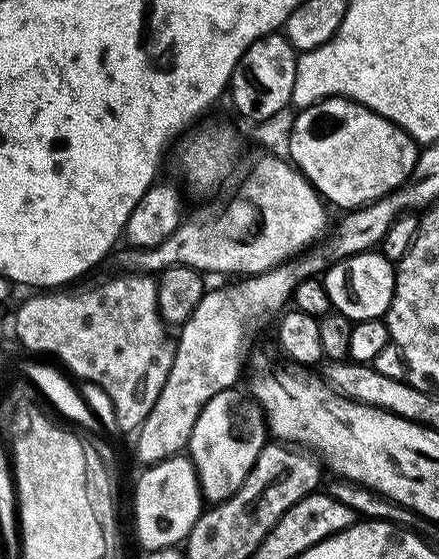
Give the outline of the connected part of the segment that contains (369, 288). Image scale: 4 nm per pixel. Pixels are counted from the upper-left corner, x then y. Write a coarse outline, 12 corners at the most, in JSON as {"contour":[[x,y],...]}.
{"contour":[[378,250],[336,259],[321,278],[355,323],[386,316],[396,264]]}

